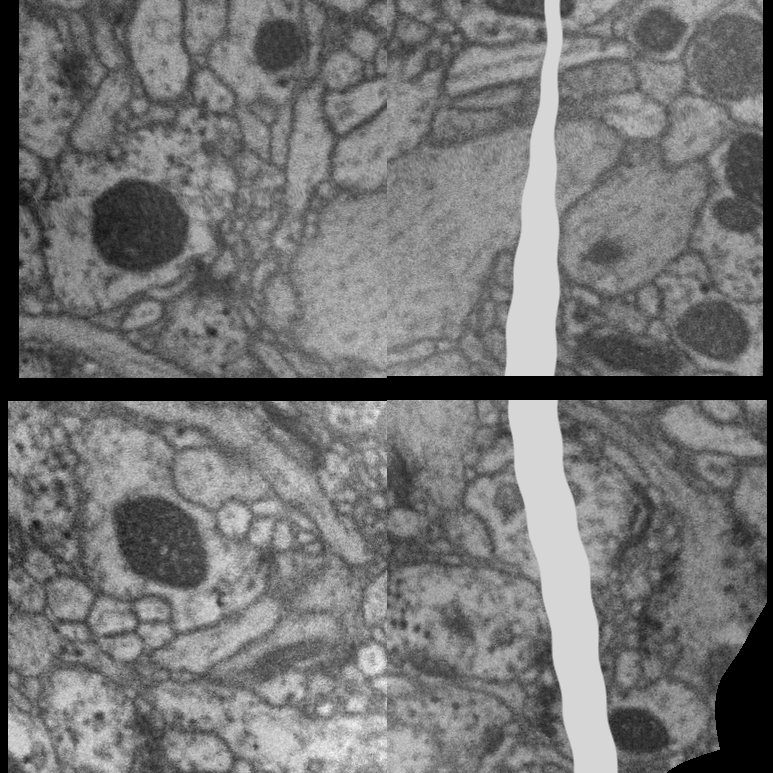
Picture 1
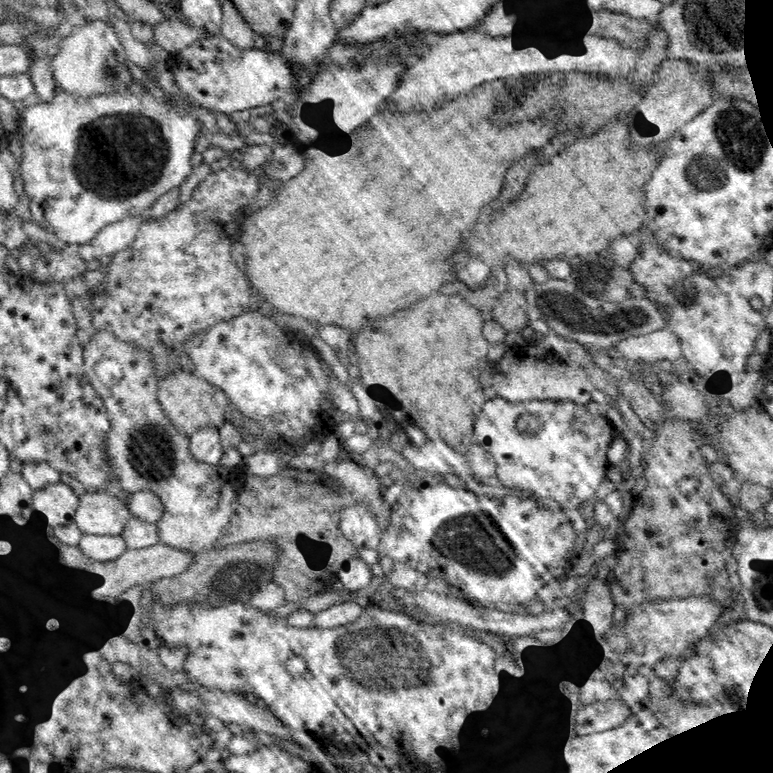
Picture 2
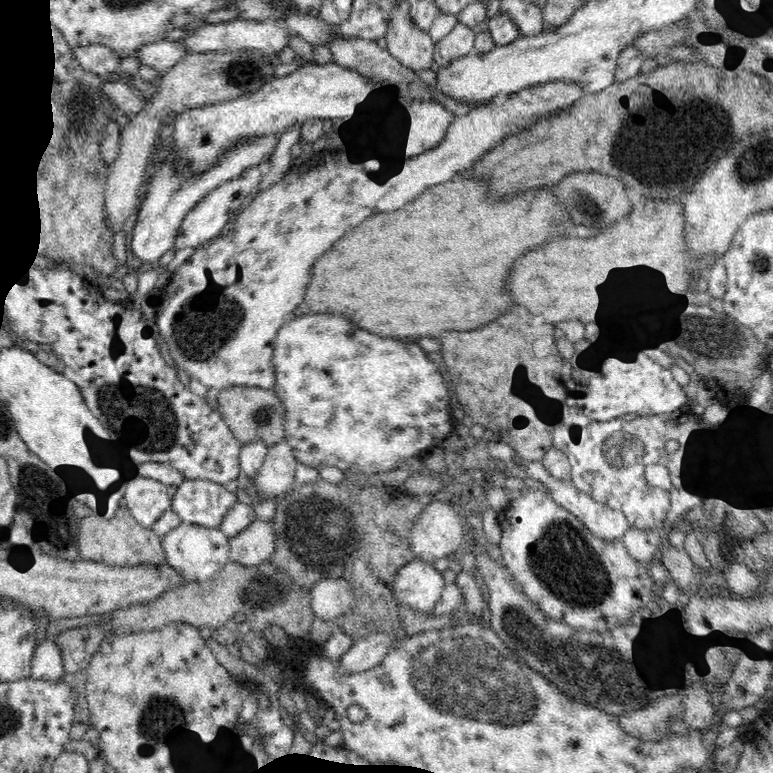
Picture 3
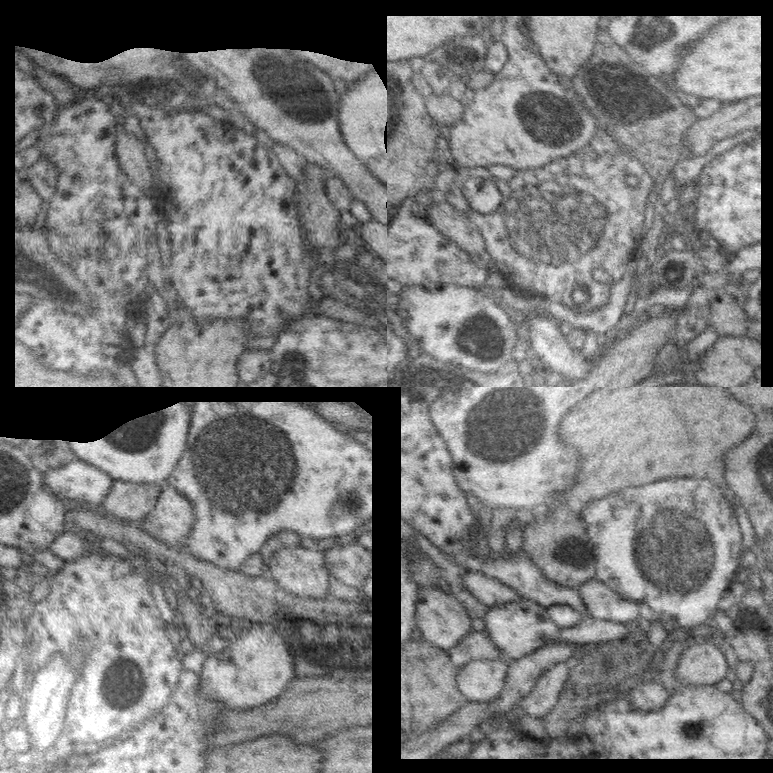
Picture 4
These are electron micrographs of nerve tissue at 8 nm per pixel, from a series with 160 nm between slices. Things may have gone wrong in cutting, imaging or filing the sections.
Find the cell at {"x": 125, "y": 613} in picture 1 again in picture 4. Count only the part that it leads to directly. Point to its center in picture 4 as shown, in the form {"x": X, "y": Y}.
{"x": 518, "y": 629}

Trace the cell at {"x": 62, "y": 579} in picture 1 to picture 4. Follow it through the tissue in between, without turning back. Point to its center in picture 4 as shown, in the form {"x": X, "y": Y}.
{"x": 443, "y": 620}

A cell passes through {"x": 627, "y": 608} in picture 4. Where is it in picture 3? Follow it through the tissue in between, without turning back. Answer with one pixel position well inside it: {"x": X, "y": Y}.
{"x": 278, "y": 475}

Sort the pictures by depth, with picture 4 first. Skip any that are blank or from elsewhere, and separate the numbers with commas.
4, 3, 2, 1

